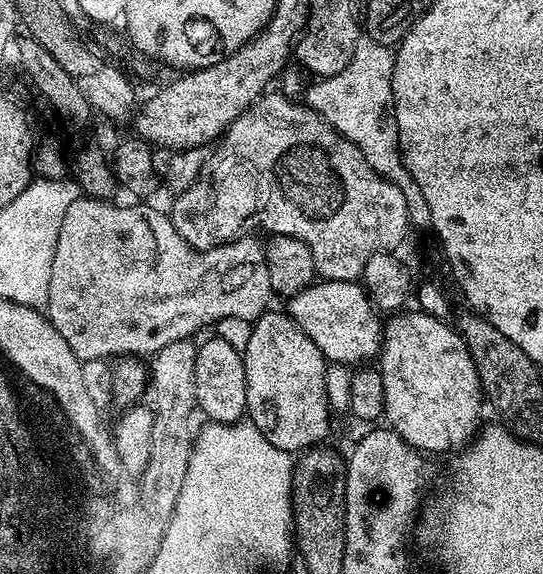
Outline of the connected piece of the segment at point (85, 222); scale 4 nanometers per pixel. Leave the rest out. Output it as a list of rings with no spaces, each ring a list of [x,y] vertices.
[[[79,195],[67,207],[67,215],[63,215],[63,227],[59,227],[59,239],[55,243],[55,255],[51,259],[51,283],[49,284],[49,299],[47,302],[47,316],[50,323],[67,339],[67,347],[75,351],[77,358],[82,363],[97,361],[100,357],[109,357],[112,353],[121,353],[120,355],[152,355],[158,353],[167,343],[176,341],[188,341],[200,329],[216,326],[219,319],[247,319],[256,321],[270,308],[269,293],[271,286],[269,284],[269,272],[265,262],[265,245],[257,242],[253,237],[238,236],[232,241],[226,241],[223,245],[216,245],[214,249],[202,249],[200,251],[193,249],[175,231],[172,216],[168,212],[160,213],[157,209],[152,209],[149,203],[133,203],[137,205],[113,205],[112,200],[91,197],[88,195]]]

